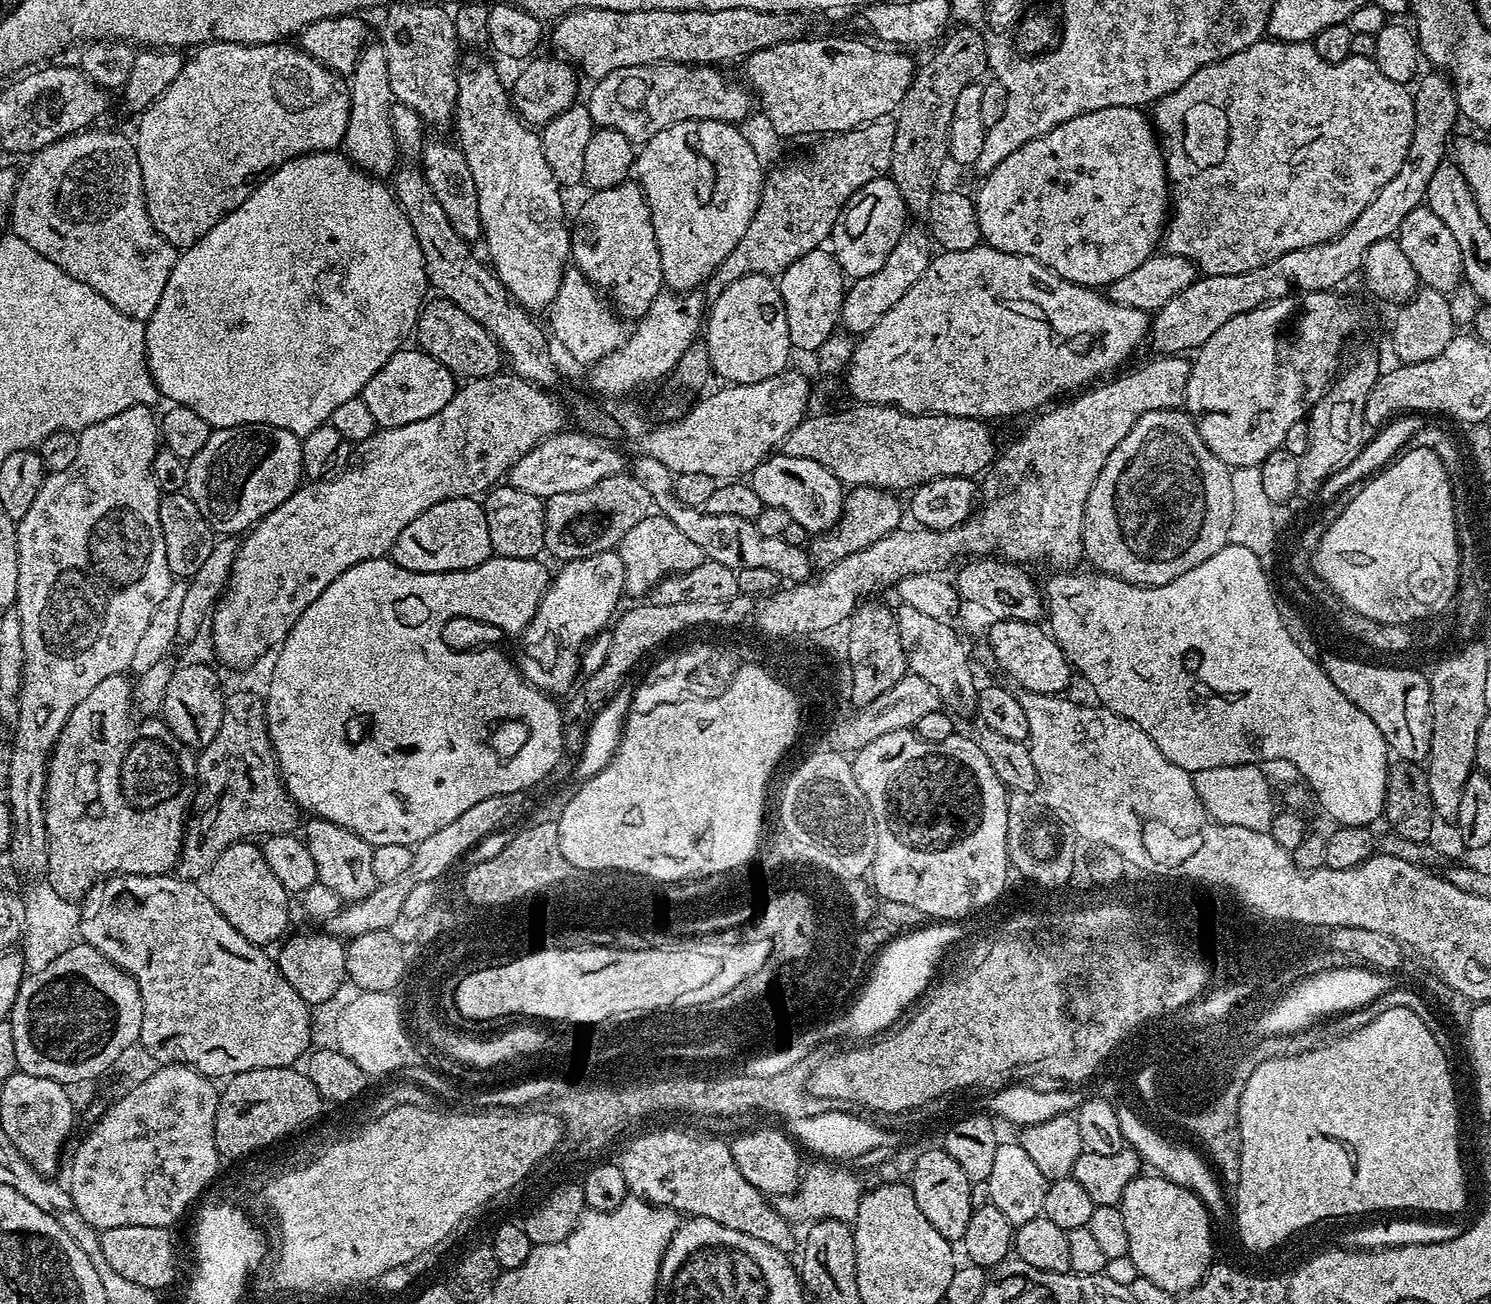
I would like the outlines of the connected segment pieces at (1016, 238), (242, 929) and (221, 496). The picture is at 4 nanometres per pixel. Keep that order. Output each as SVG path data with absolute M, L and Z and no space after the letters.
M1106 106L1102 110L1094 110L1081 116L1075 116L1062 122L1057 128L1047 132L1045 136L1039 136L1026 142L1026 146L1022 146L1014 154L1010 154L1010 158L1000 162L993 172L987 173L983 179L985 182L980 188L980 193L974 196L978 226L983 243L989 248L1002 250L1006 254L1018 254L1019 256L1034 258L1042 266L1054 270L1054 274L1058 274L1075 284L1081 284L1083 288L1104 290L1107 289L1108 285L1118 282L1118 278L1126 278L1126 274L1130 274L1132 270L1138 270L1138 266L1142 266L1157 251L1170 215L1168 172L1164 168L1165 153L1162 151L1161 141L1158 139L1158 133L1149 113L1147 116L1144 112L1147 111L1130 106Z
M241 842L222 853L207 874L206 891L222 918L226 918L226 922L230 922L230 926L234 926L242 938L261 946L275 945L289 931L290 893L270 870L263 851L254 845L252 842Z
M269 424L218 428L212 431L195 458L187 461L187 466L187 496L202 510L213 532L236 536L247 533L301 487L302 440L290 430Z

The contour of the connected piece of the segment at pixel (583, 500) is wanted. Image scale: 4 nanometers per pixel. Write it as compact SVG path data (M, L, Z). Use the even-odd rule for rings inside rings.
M626 472L611 475L584 491L552 495L544 505L544 547L560 562L613 551L626 532L651 513L652 507L648 490Z

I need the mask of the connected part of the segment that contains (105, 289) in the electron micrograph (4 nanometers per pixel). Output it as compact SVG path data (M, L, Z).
M96 126L91 130L85 130L77 135L67 136L58 142L46 145L41 152L35 153L29 160L32 161L25 166L24 172L22 168L19 173L16 193L10 205L11 231L18 238L22 238L22 242L34 246L34 250L38 254L50 258L50 262L54 262L54 266L66 270L66 274L70 274L70 278L78 278L78 282L84 282L86 286L90 286L90 290L102 294L102 298L106 298L106 302L110 302L110 306L122 310L122 314L126 314L130 318L147 322L150 314L154 314L154 306L158 306L158 298L162 298L162 290L166 290L166 282L176 265L178 249L169 240L162 238L162 234L158 234L154 222L150 222L135 143L129 137L127 140L120 132L103 132L100 126Z

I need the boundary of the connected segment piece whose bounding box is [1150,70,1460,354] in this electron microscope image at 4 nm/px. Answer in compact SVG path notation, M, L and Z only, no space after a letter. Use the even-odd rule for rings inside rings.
M1425 71L1415 85L1414 99L1416 129L1404 165L1372 199L1370 206L1358 216L1351 228L1325 244L1308 246L1302 250L1290 250L1282 254L1282 258L1258 270L1250 270L1246 274L1201 275L1182 294L1170 298L1170 302L1162 305L1160 311L1151 317L1151 343L1164 348L1160 350L1168 354L1188 354L1188 351L1191 353L1193 350L1199 350L1210 338L1210 334L1218 330L1218 326L1230 322L1230 318L1238 318L1238 314L1246 314L1274 300L1289 299L1295 293L1292 292L1295 288L1301 288L1301 293L1304 294L1331 292L1339 289L1339 284L1350 279L1355 272L1357 275L1364 267L1370 246L1374 246L1376 242L1393 239L1400 231L1406 216L1425 203L1430 180L1439 164L1446 160L1444 136L1453 135L1452 127L1460 116L1456 90L1451 80L1443 71Z

